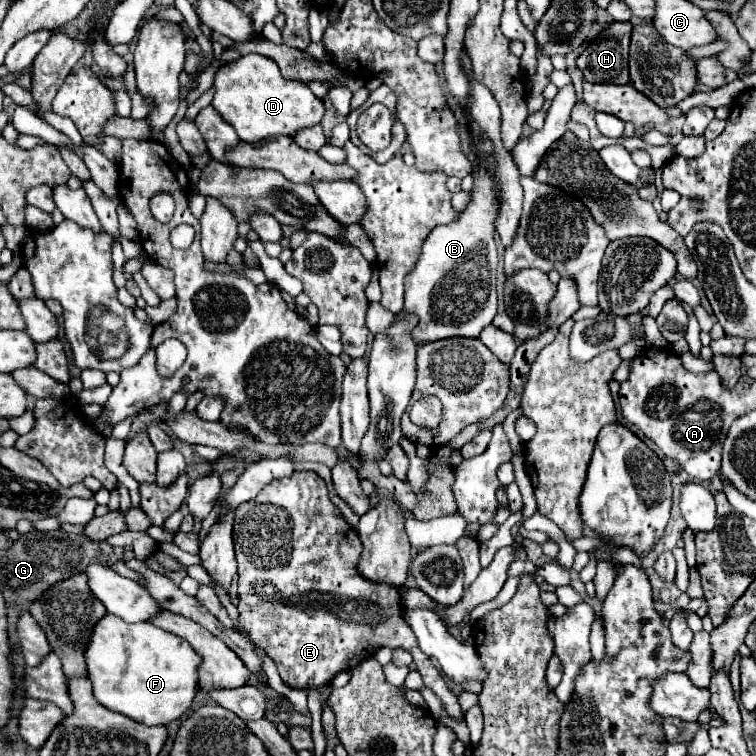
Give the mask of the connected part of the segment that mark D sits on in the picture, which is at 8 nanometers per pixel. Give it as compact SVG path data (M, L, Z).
M246 54L246 56L240 56L238 60L234 62L226 62L226 64L220 64L216 68L216 74L214 74L214 98L212 98L212 106L216 108L216 112L230 124L234 126L236 134L240 136L242 142L260 142L264 138L272 138L272 136L292 136L296 130L300 128L306 128L306 126L314 126L318 124L322 118L324 118L324 102L320 98L316 98L312 94L312 90L308 88L306 82L300 82L300 80L286 80L278 66L262 56L262 54Z

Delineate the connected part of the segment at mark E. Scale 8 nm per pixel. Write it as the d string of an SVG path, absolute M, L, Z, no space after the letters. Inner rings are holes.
M298 472L290 478L274 479L260 494L244 502L234 516L234 548L238 560L238 612L250 638L262 646L276 662L278 674L290 688L322 688L338 672L374 656L382 646L404 648L414 656L414 666L424 684L434 690L444 712L454 720L464 720L456 694L448 688L442 672L418 648L410 626L402 618L398 602L400 588L372 582L358 572L362 542L328 496L326 482L316 472Z

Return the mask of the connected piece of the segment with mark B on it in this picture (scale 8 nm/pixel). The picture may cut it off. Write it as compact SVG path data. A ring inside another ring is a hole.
M486 144L482 150L474 148L474 154L478 156L478 172L474 172L474 188L472 188L472 202L462 212L462 218L454 224L438 226L434 228L428 238L424 240L422 252L414 264L414 268L408 272L404 280L404 308L402 316L414 314L418 318L418 324L410 332L412 340L420 344L436 342L442 338L454 338L454 336L468 336L478 338L480 330L484 330L496 316L496 266L498 266L498 254L494 244L494 192L490 190L490 176L486 170L486 164L482 160L482 152L488 152L490 144Z

